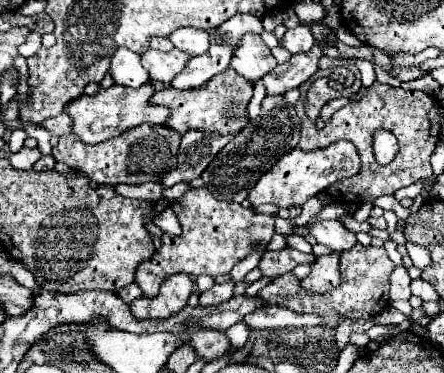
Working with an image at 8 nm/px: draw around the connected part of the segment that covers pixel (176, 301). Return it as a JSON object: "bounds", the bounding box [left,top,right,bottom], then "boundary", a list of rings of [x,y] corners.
{"bounds":[130,274,194,320],"boundary":[[[174,274],[168,280],[164,280],[158,296],[136,298],[136,302],[130,304],[130,310],[138,320],[148,320],[148,318],[166,320],[166,318],[178,314],[186,306],[192,290],[194,290],[192,276]]]}

